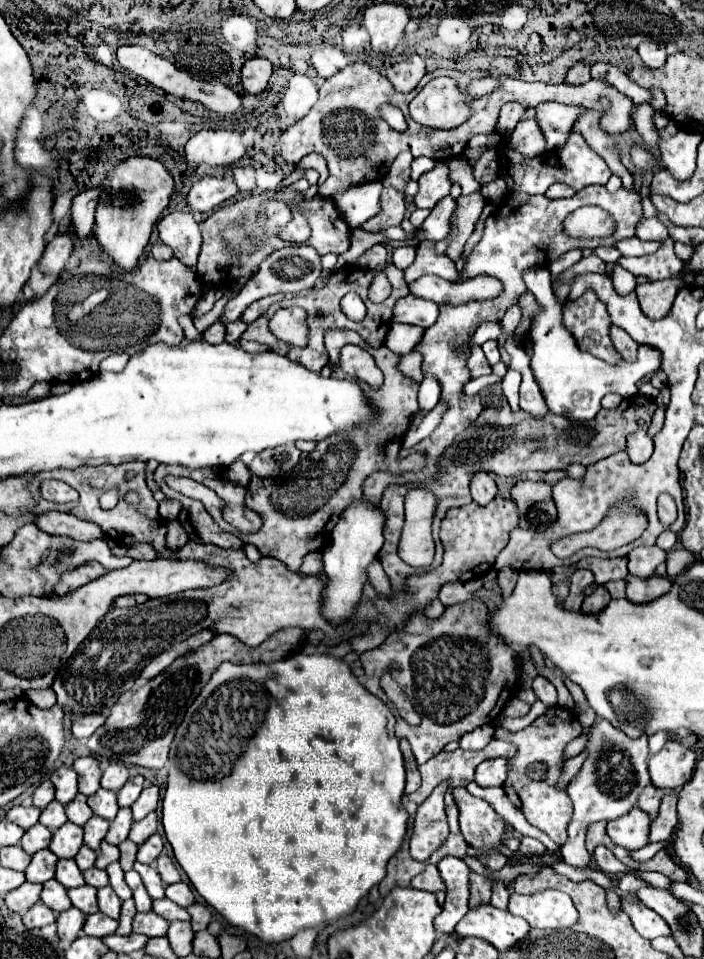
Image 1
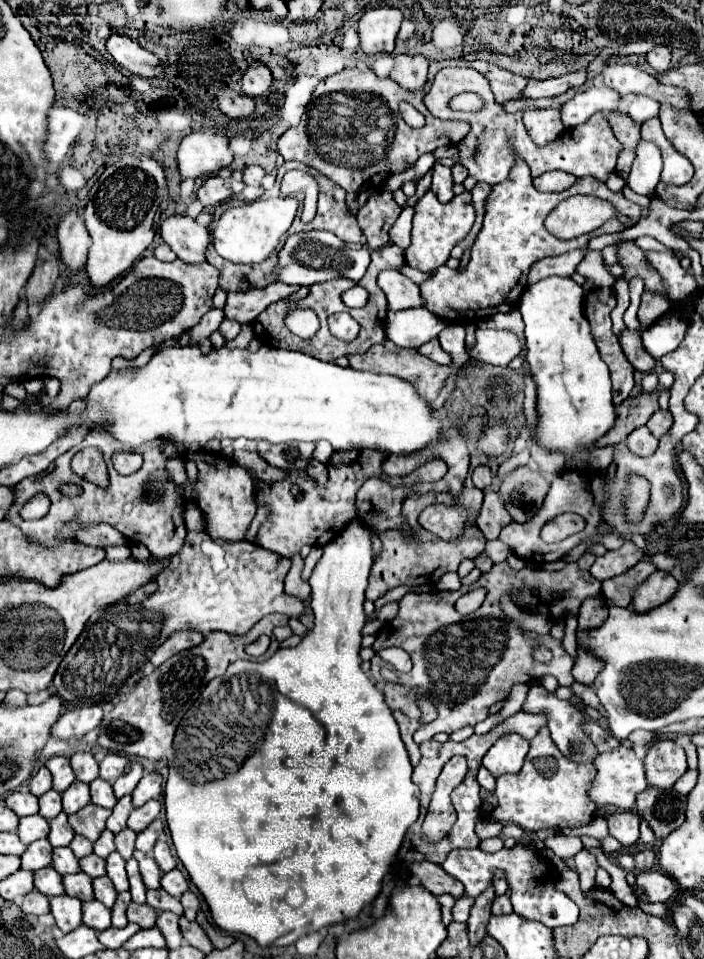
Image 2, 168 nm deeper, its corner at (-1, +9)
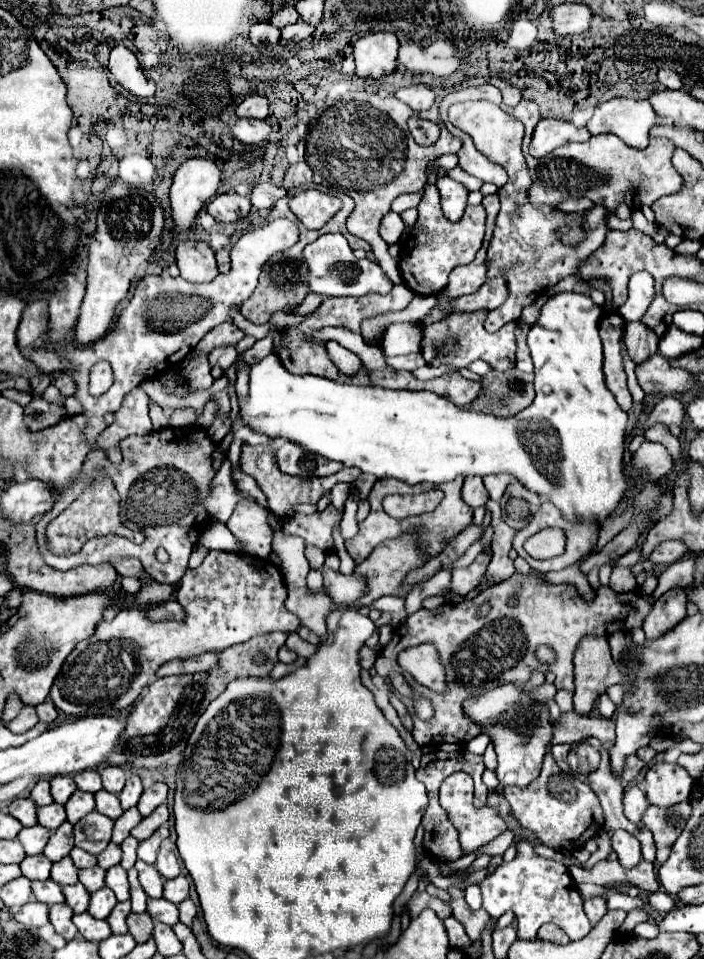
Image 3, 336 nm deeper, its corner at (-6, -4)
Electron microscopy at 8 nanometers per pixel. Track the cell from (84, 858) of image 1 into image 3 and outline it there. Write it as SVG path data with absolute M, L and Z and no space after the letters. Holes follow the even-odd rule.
M72 848L70 858L74 860L74 866L76 866L76 868L92 868L92 866L96 864L96 856L88 854L88 852L82 850L82 848Z

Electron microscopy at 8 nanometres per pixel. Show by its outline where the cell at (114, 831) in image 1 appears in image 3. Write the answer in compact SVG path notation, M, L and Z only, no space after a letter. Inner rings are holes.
M130 808L126 810L116 822L114 822L114 830L112 830L112 842L114 844L122 844L124 838L130 836L130 830L142 820L138 808Z

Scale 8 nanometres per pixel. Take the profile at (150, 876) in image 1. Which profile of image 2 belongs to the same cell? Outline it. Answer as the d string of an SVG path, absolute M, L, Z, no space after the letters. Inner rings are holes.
M135 851L133 857L139 861L139 869L141 869L141 875L143 875L143 883L147 885L147 889L159 889L161 887L161 869L157 867L155 859L151 855L145 855L141 851Z

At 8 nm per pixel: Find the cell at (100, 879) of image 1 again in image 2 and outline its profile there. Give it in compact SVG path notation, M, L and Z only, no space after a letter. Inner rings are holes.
M87 855L83 859L79 859L79 865L81 865L81 871L87 873L89 877L103 877L107 871L105 871L105 859L97 857L97 855Z

